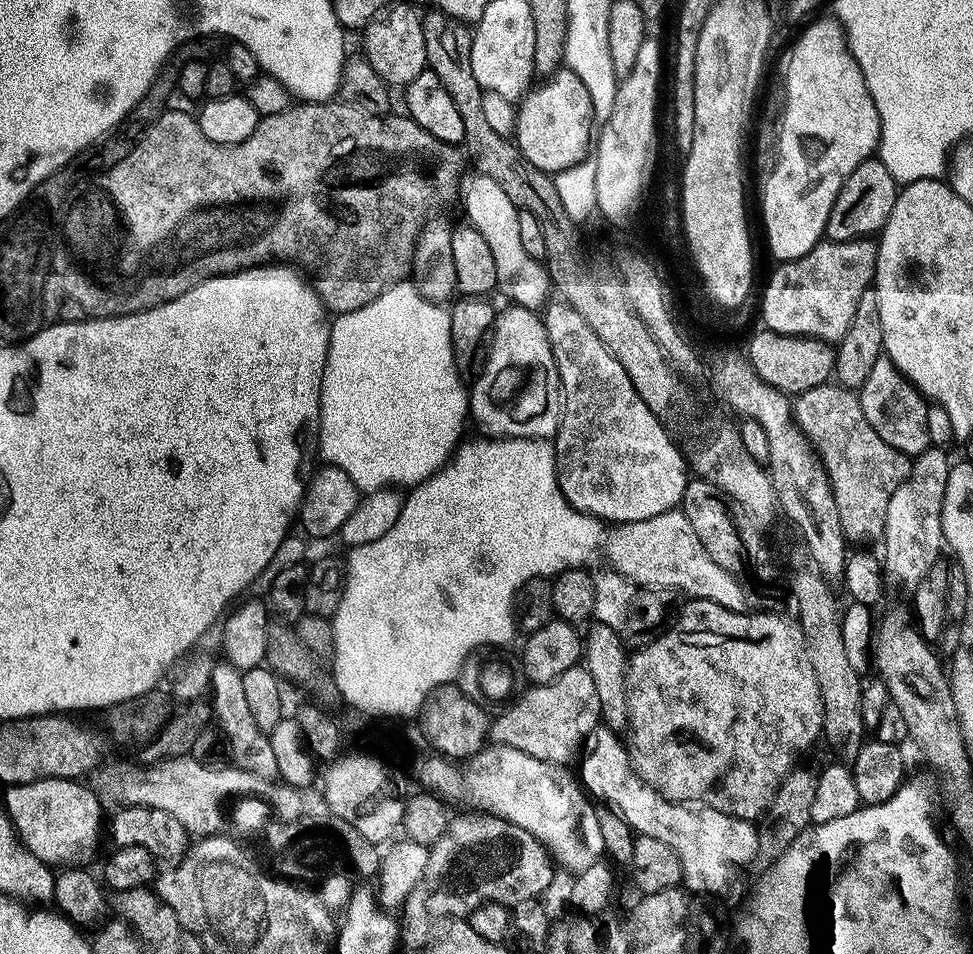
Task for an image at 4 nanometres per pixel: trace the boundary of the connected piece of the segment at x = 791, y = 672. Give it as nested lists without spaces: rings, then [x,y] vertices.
[[[692,598],[683,605],[675,626],[662,633],[657,640],[637,647],[636,652],[631,653],[628,666],[628,732],[630,737],[632,736],[630,755],[636,772],[655,792],[668,800],[695,802],[706,808],[722,810],[722,814],[756,822],[767,813],[782,782],[792,773],[792,769],[797,767],[799,760],[796,759],[822,736],[824,702],[818,674],[814,674],[814,662],[810,660],[808,643],[799,623],[795,619],[787,620],[786,617],[780,616],[784,614],[777,614],[772,610],[752,611],[735,612],[726,610],[726,606],[718,606],[718,602]]]

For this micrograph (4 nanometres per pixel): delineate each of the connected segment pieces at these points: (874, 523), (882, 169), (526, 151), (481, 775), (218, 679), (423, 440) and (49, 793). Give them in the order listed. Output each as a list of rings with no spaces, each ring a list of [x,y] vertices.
[[[836,382],[799,393],[794,400],[794,419],[800,431],[818,446],[818,455],[828,469],[845,541],[879,541],[884,535],[886,506],[890,506],[894,490],[906,482],[913,457],[883,440],[866,422],[857,393]]]
[[[878,158],[863,160],[846,182],[842,182],[824,227],[824,236],[829,240],[859,240],[879,233],[890,218],[890,210],[894,210],[897,191],[897,182],[883,162]]]
[[[557,70],[541,80],[537,88],[529,87],[519,97],[514,112],[514,143],[538,171],[555,174],[585,159],[584,147],[590,144],[588,116],[593,115],[593,107],[586,86],[574,73]]]
[[[495,742],[481,748],[467,761],[467,764],[463,769],[467,795],[472,795],[484,807],[481,809],[487,810],[491,815],[506,819],[531,832],[540,844],[550,849],[551,855],[557,861],[560,859],[572,871],[572,874],[583,872],[605,855],[604,842],[600,833],[601,817],[596,817],[589,793],[584,791],[579,779],[573,773],[571,776],[567,772],[569,769],[565,765],[539,760],[522,750],[516,750],[514,746]]]
[[[216,662],[212,665],[212,687],[210,703],[214,711],[218,727],[225,732],[232,743],[231,759],[235,767],[245,768],[259,776],[275,777],[280,771],[278,758],[274,754],[274,746],[269,733],[264,732],[258,722],[254,722],[250,705],[246,702],[246,693],[242,687],[243,671],[227,662]]]
[[[410,282],[391,284],[378,298],[371,300],[366,306],[358,310],[341,312],[331,321],[328,329],[328,357],[324,373],[320,375],[320,423],[318,425],[318,441],[320,452],[325,456],[327,463],[333,468],[346,470],[357,488],[365,493],[379,488],[389,488],[408,484],[415,486],[430,478],[448,463],[453,452],[461,443],[460,435],[464,432],[464,419],[470,416],[470,392],[462,381],[461,373],[456,371],[454,354],[452,353],[452,339],[450,338],[449,309],[443,303],[436,303],[424,297],[417,285]]]
[[[42,778],[38,782],[29,784],[13,784],[3,789],[2,808],[12,820],[20,841],[45,864],[64,866],[69,862],[84,862],[100,840],[100,819],[104,816],[103,810],[100,809],[101,797],[91,787],[89,788],[79,779],[67,780],[66,778]]]

